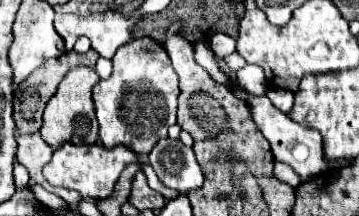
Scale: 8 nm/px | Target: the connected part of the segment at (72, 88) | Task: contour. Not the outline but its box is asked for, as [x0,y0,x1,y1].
[42,67,100,149]

